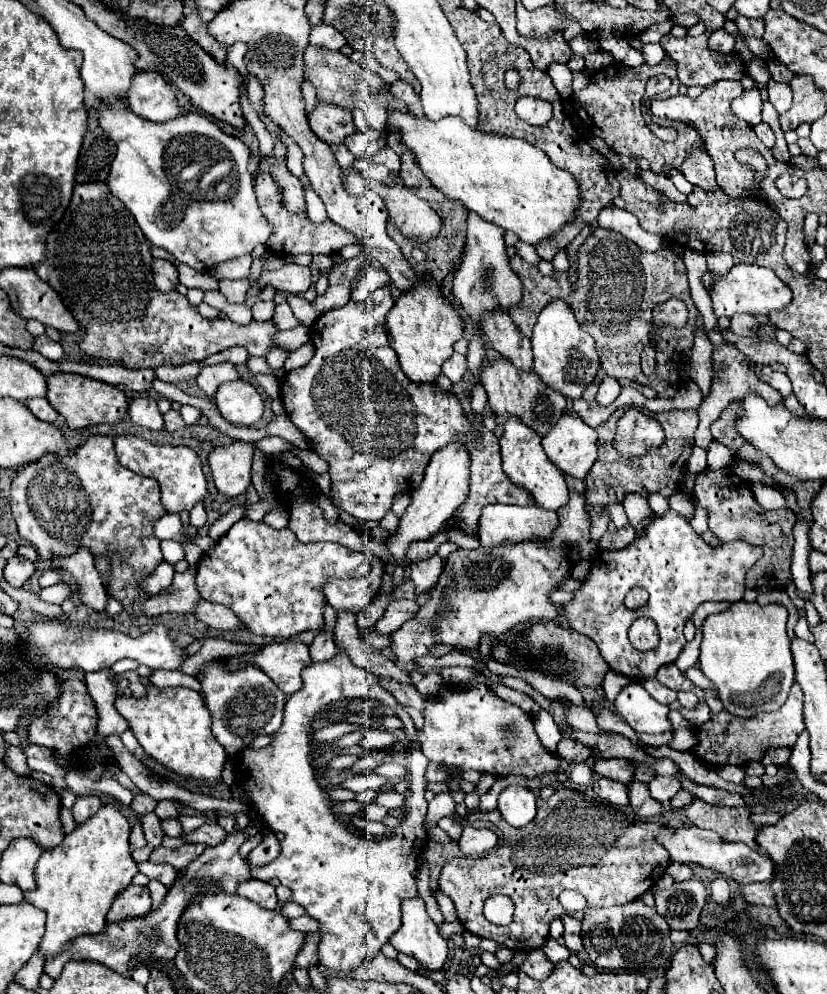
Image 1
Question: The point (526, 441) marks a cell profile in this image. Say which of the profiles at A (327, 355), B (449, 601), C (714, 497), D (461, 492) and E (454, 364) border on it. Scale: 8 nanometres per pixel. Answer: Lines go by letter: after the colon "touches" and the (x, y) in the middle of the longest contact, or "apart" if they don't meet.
A: touches (509, 478)
B: touches (568, 493)
C: apart
D: apart
E: apart

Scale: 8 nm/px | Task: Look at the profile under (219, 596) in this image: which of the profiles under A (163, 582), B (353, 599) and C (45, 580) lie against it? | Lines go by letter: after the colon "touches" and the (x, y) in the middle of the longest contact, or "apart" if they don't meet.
A: apart
B: touches (345, 578)
C: apart

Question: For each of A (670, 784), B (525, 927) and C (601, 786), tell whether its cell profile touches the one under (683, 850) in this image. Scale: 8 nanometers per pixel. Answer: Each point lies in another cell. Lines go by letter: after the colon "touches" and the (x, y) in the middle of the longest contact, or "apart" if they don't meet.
A: apart
B: touches (662, 845)
C: apart

